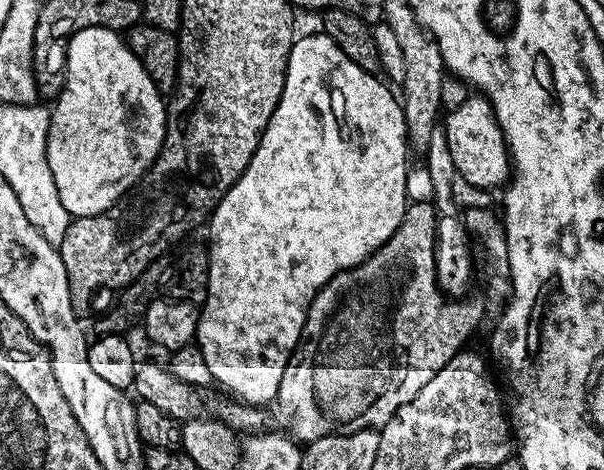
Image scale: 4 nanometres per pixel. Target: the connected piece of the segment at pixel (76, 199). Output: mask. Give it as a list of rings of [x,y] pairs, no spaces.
[[[85,27],[73,34],[67,48],[67,77],[63,81],[63,89],[59,96],[54,98],[51,122],[47,132],[49,171],[53,175],[53,183],[57,183],[57,195],[61,195],[61,207],[65,207],[65,211],[70,213],[72,218],[92,217],[98,213],[103,213],[109,207],[116,205],[118,201],[124,200],[128,191],[136,188],[137,182],[150,169],[163,146],[163,140],[167,134],[167,107],[168,102],[165,100],[164,94],[159,92],[153,79],[149,79],[145,67],[139,62],[139,56],[127,46],[126,40],[116,30],[105,27]]]

